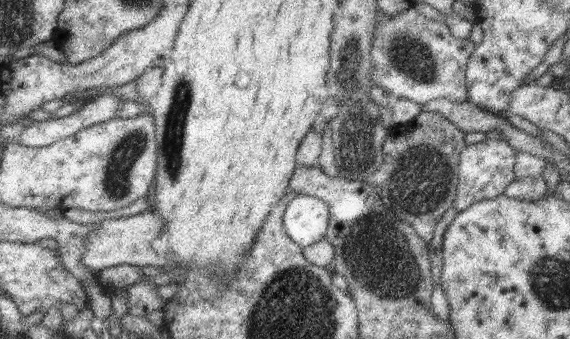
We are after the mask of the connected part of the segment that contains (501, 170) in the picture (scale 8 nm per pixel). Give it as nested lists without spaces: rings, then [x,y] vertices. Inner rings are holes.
[[[486,138],[477,143],[465,145],[459,155],[457,189],[452,207],[459,212],[474,202],[501,195],[507,184],[514,179],[512,170],[515,155],[516,151],[503,140]]]

